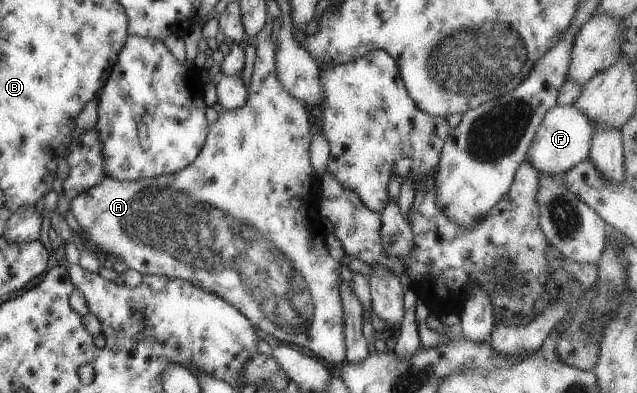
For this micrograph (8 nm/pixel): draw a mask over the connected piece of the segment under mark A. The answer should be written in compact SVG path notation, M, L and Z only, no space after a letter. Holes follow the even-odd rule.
M269 21L258 34L250 39L256 47L256 60L246 104L236 110L218 110L218 119L215 123L210 123L206 142L197 154L195 161L175 173L161 174L154 178L121 181L107 176L101 180L101 183L74 197L70 208L84 233L83 241L94 250L98 249L103 257L115 256L119 261L123 261L127 267L135 269L143 275L155 274L188 281L195 287L214 293L227 303L233 304L251 321L263 337L274 342L285 341L285 343L293 343L297 347L305 347L305 349L313 351L321 360L325 359L327 363L341 363L346 358L344 309L340 294L341 264L329 255L329 249L325 242L328 232L323 224L324 217L319 215L321 177L315 173L310 160L312 134L307 110L303 106L305 103L293 97L277 77L276 42L271 39L271 31L273 31L273 23ZM293 197L299 197L303 200L299 209L291 207Z

